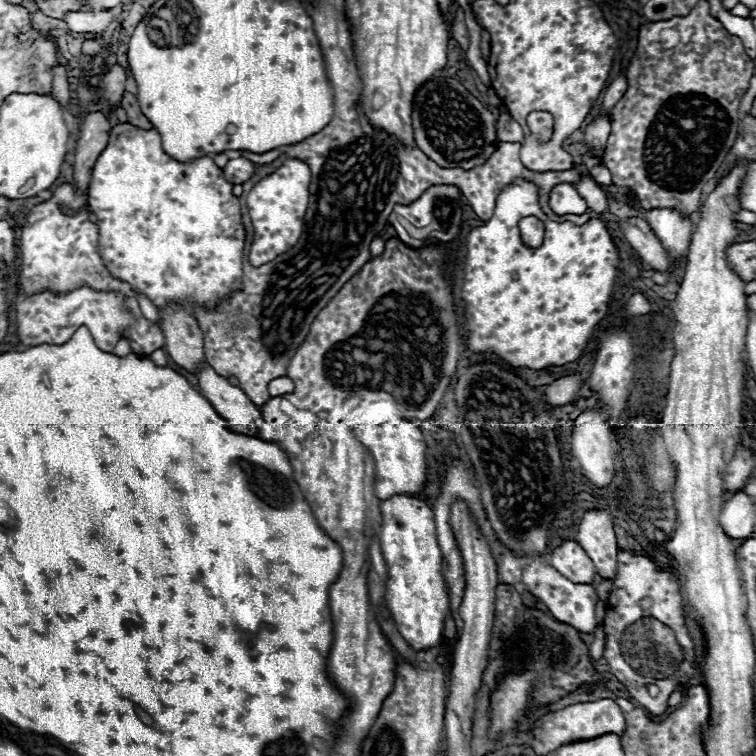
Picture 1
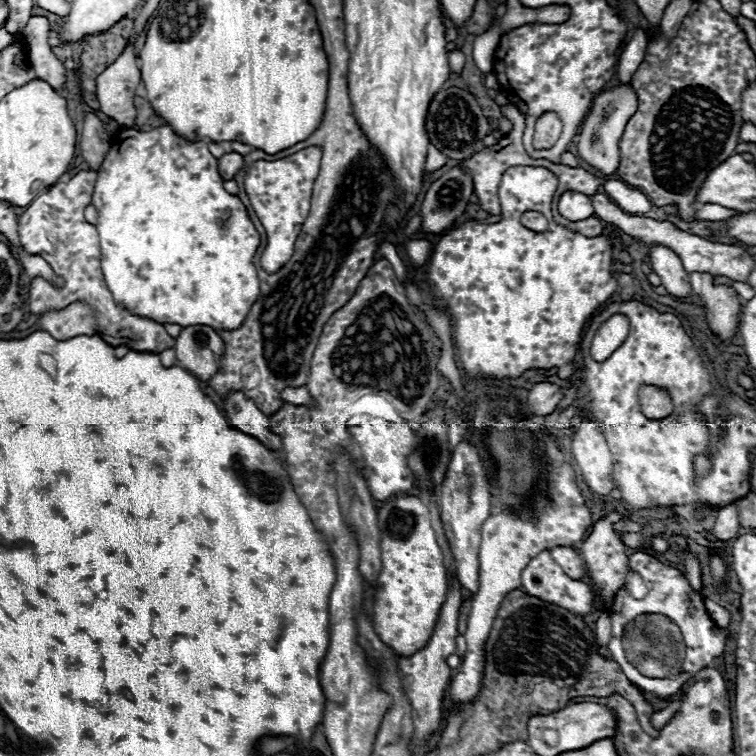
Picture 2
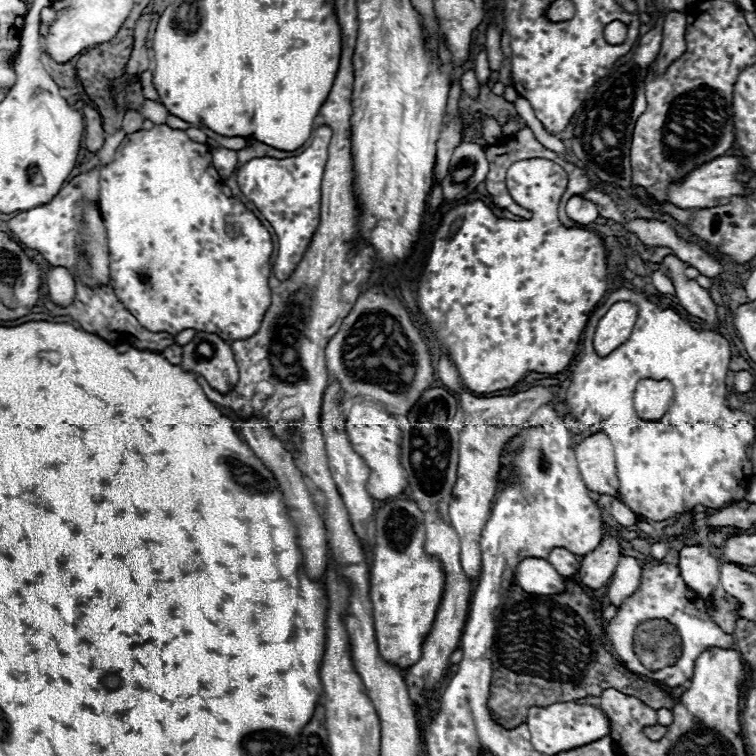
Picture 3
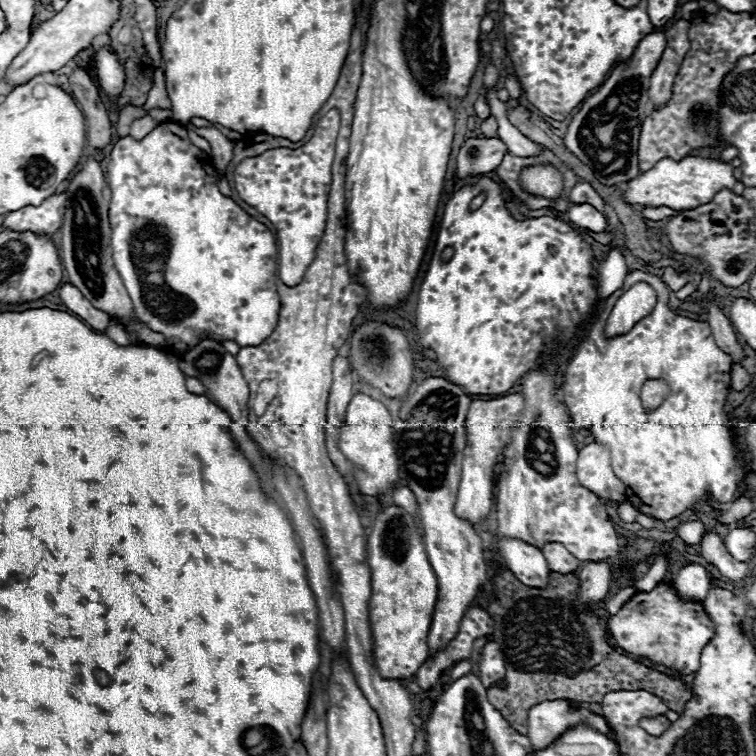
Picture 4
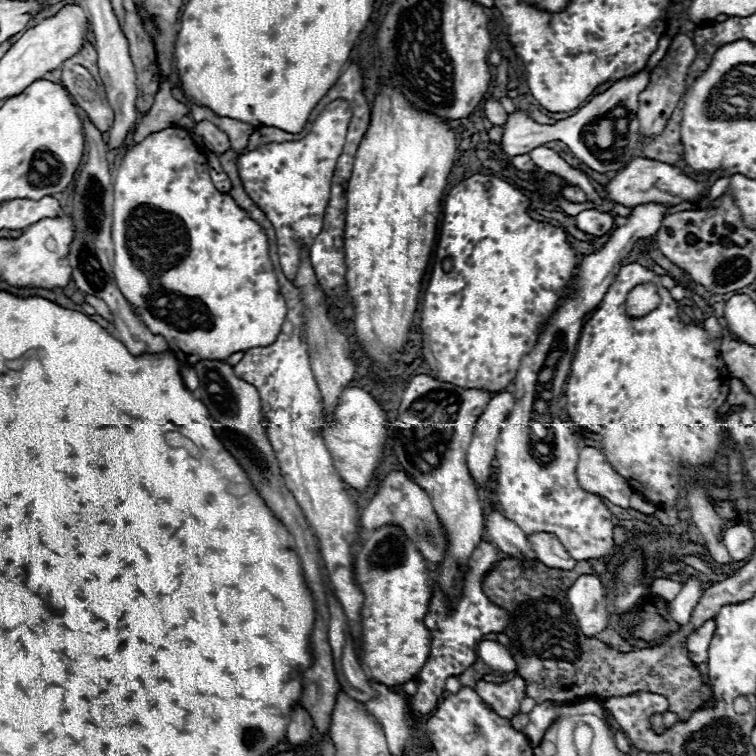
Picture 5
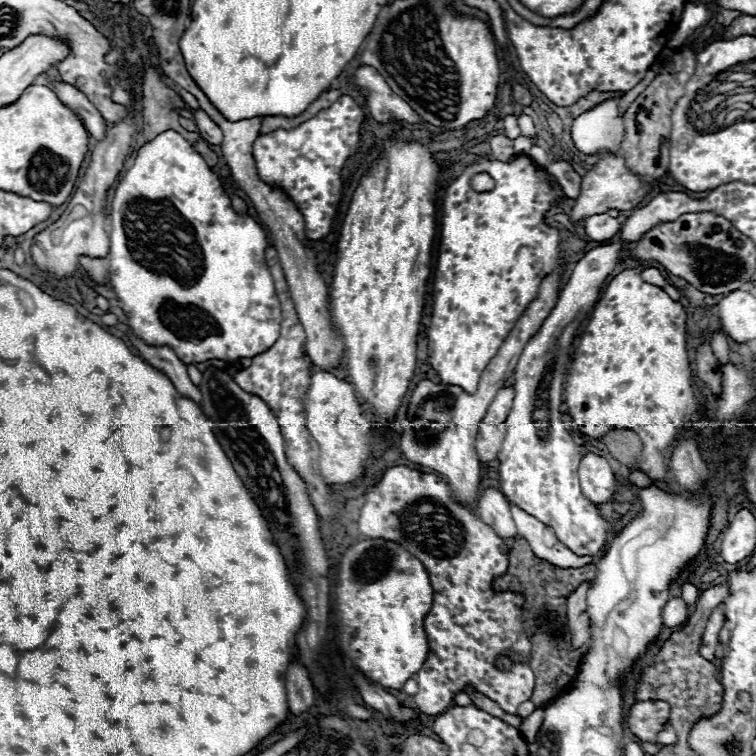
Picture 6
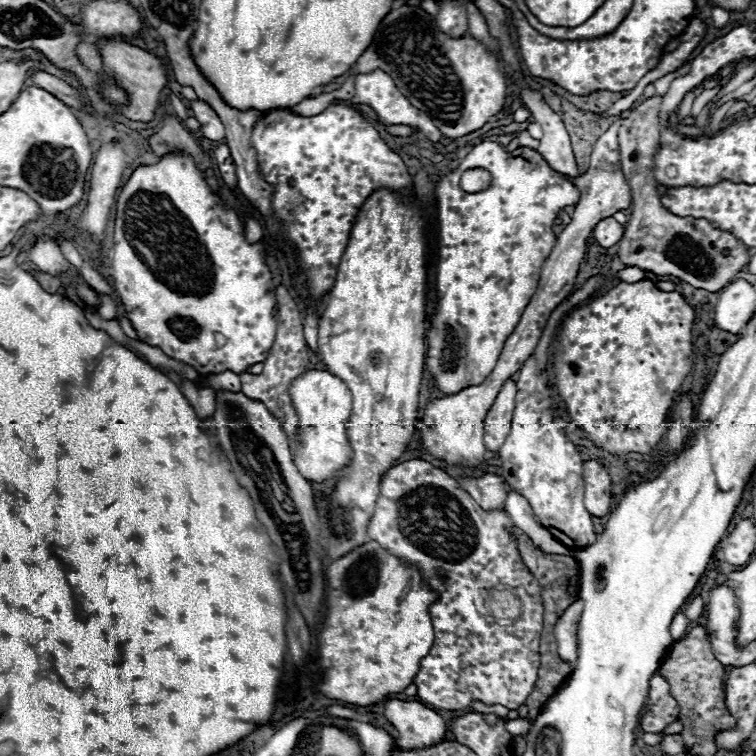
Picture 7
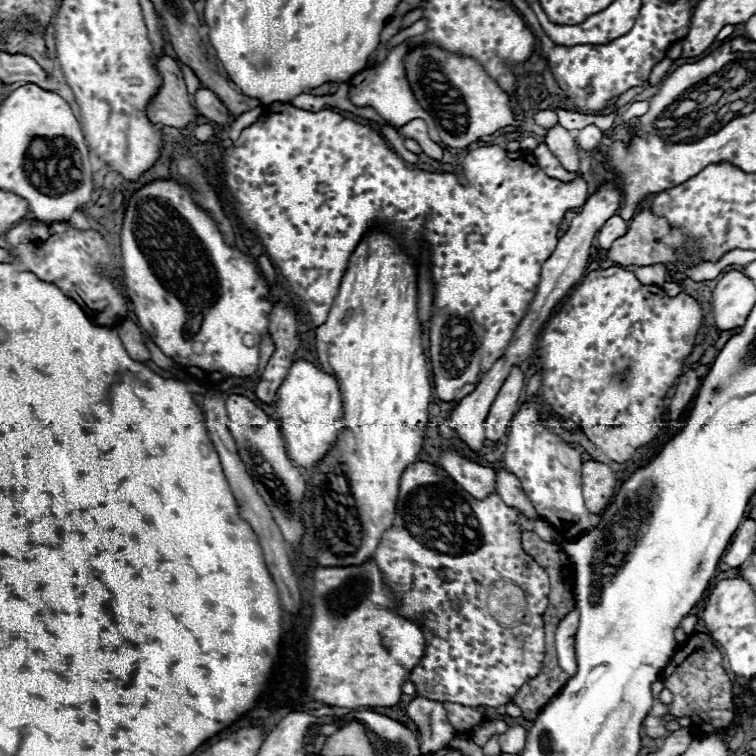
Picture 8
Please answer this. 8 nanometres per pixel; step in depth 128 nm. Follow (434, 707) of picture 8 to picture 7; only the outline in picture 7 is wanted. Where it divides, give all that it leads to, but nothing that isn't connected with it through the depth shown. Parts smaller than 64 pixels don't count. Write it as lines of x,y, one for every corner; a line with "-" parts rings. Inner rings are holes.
386,700
384,708
386,718
398,730
398,744
404,750
426,748
444,740
448,734
446,720
434,708
428,708
418,700

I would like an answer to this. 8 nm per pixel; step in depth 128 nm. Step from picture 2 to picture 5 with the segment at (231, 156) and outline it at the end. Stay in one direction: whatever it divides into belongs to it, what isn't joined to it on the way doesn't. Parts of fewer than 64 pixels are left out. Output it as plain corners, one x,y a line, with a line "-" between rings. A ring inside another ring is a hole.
208,120
198,122
198,124
194,126
194,132
196,132
198,136
202,136
204,142
206,142
206,146
208,146
212,152
216,152
216,154
222,154
222,152
226,152
226,150
230,148
228,136
226,136
218,126
214,126
214,124
208,122

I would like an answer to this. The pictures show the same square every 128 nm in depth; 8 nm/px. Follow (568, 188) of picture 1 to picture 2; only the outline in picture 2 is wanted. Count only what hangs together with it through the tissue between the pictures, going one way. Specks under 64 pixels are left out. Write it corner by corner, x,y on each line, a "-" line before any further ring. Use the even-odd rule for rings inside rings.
564,192
558,202
558,212
572,222
580,222
580,220
594,216
590,198
582,196
580,192

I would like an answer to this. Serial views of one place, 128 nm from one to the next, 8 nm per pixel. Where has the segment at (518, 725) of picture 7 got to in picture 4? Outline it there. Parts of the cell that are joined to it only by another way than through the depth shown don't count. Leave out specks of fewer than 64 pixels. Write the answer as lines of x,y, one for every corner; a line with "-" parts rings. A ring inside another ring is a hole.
546,700
530,708
528,714
528,738
534,750
544,750
552,740
556,740
566,728
578,722
588,722
602,734
608,734
610,726
602,716
590,714
584,708
574,708
566,700

